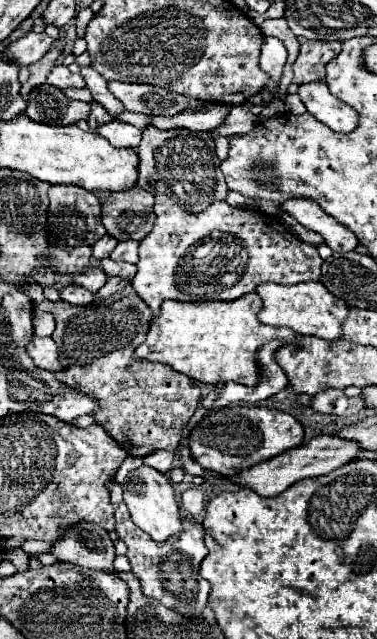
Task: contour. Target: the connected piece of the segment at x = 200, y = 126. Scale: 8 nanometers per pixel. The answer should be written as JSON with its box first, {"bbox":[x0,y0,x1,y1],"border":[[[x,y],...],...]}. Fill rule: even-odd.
{"bbox":[150,104,230,132],"border":[[[212,104],[206,110],[184,110],[176,116],[152,116],[150,118],[150,126],[158,128],[158,130],[172,130],[172,128],[186,128],[186,130],[194,130],[194,132],[206,132],[206,130],[216,130],[220,122],[224,122],[224,118],[228,116],[230,106],[224,104]]]}

